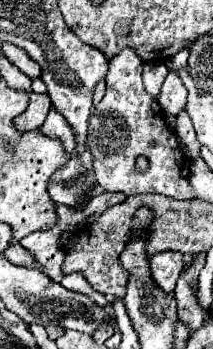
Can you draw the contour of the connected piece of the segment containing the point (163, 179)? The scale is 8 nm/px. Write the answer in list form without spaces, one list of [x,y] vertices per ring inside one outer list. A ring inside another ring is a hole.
[[[123,49],[111,59],[105,79],[107,93],[103,101],[93,109],[87,131],[87,145],[93,155],[95,179],[105,191],[121,191],[125,195],[163,193],[173,199],[191,199],[195,193],[187,179],[187,157],[179,147],[175,133],[169,131],[159,103],[147,95],[143,87],[143,65],[145,61],[133,49]],[[137,155],[145,155],[149,159],[149,169],[145,173],[135,169]]]

